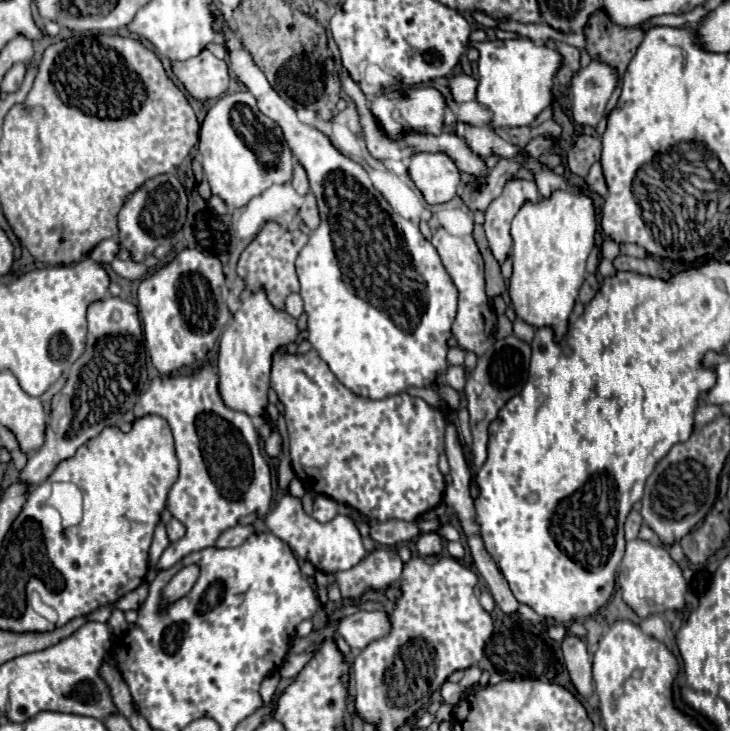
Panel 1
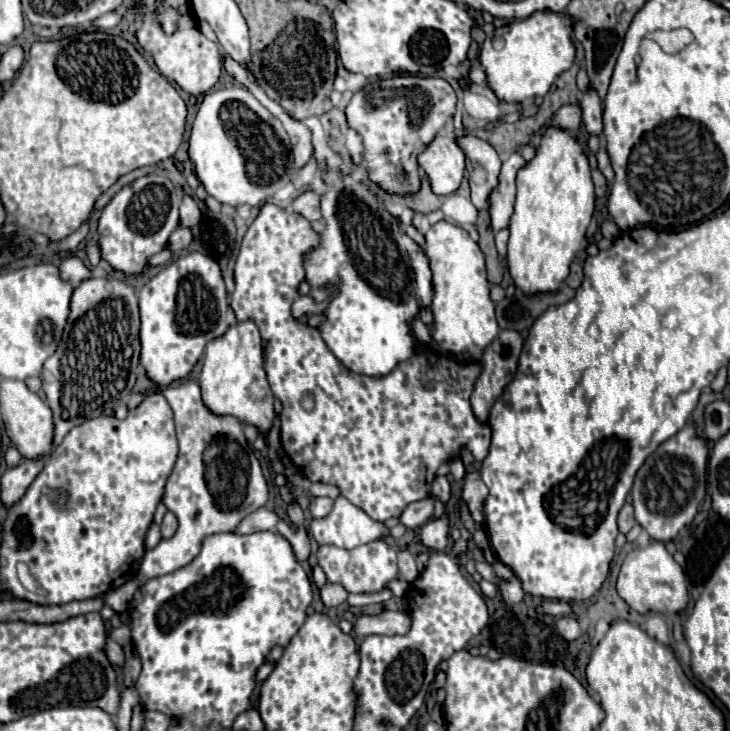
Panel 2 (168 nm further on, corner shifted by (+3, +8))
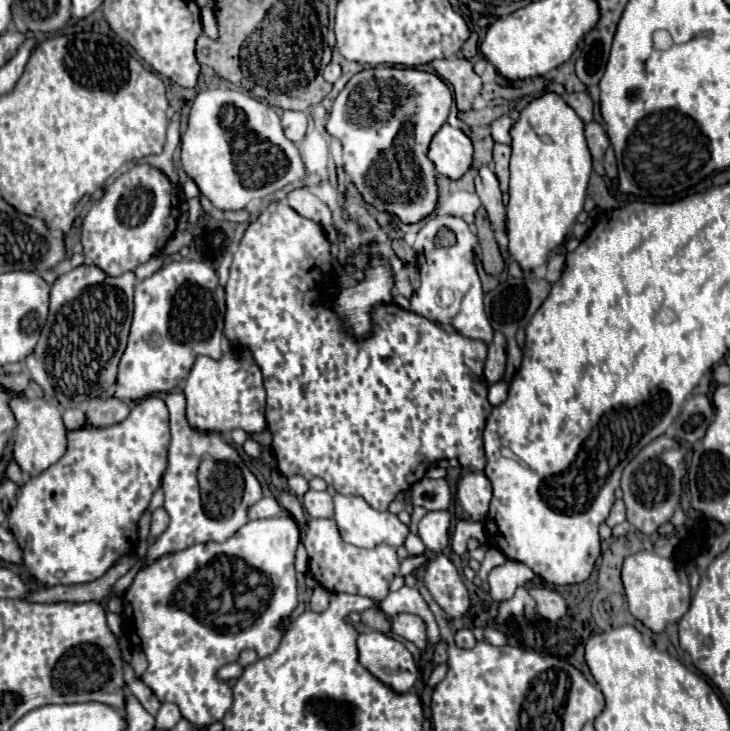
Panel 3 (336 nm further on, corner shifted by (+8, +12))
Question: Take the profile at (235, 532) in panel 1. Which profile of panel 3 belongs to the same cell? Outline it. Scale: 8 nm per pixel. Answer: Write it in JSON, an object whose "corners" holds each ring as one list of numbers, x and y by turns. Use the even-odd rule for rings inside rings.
{"corners":[[268,496,268,498,262,498,260,502,256,502,250,510,248,510,248,518,250,520,256,520,256,518,276,518,282,514,282,508,278,506,278,502]]}

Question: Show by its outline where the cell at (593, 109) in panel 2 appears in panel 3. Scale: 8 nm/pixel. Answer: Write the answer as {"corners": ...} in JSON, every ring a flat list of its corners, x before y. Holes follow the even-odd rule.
{"corners":[[596,120,588,122,584,126,584,134,586,134,586,142,588,142,588,148,592,152,592,158,596,160,602,160,606,148,608,148,608,136,606,136,606,130,602,128,602,124,598,124]]}

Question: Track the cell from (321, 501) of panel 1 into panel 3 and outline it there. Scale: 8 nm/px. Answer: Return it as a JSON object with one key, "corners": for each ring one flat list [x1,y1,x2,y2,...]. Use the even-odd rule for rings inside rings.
{"corners":[[308,490,302,504,304,504,304,510,308,512,308,516,312,516,312,518,332,518,334,504,332,504,332,496,328,492]]}

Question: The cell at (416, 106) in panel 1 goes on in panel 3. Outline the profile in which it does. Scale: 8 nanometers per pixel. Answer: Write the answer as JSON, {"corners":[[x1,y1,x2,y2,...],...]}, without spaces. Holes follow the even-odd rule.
{"corners":[[376,66,358,72,350,78,346,88,334,100,326,130,336,136,344,146,344,170,352,184,376,210,396,214,402,222,412,224,428,216,436,208,438,188,434,178,434,164,426,158,432,136,446,122,452,104,452,92,448,84,430,72,414,68]]}

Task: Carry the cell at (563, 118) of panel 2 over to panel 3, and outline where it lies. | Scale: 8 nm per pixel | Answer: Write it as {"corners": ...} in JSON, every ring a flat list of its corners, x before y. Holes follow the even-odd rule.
{"corners":[[588,92,568,94,568,96,566,96,566,104,568,104,584,122,590,122,590,120,592,120,592,98,588,96]]}

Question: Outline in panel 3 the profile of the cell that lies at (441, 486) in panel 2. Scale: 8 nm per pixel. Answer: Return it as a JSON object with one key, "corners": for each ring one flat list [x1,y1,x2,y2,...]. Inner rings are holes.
{"corners":[[446,510,428,512,418,522,418,536,432,552,442,552,448,548,448,528,450,528,450,514]]}

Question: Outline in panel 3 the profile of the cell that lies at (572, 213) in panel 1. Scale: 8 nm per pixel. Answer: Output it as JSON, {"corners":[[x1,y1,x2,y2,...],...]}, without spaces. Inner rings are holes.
{"corners":[[544,94,530,102,510,130,512,134,512,158,510,158,510,202,506,208,508,226,508,252,524,272,532,272,548,262,548,254,564,244,576,216,584,208,586,186,592,172,592,156,584,140,584,122,564,104,562,96]]}

